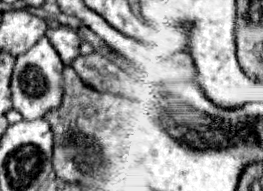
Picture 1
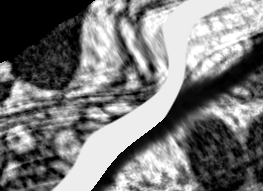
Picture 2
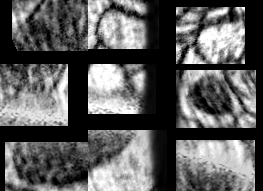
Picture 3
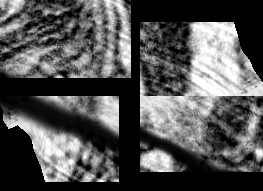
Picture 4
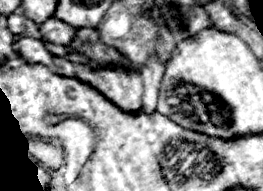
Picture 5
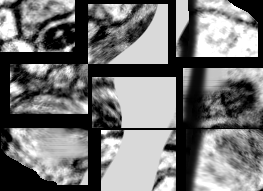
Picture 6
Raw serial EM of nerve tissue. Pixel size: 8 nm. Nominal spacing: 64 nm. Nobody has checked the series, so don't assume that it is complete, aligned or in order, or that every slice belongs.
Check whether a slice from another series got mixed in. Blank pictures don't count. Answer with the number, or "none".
2

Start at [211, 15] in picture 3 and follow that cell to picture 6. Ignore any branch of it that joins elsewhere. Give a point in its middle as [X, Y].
[15, 87]

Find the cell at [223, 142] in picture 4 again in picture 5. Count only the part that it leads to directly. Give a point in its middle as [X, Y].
[145, 21]

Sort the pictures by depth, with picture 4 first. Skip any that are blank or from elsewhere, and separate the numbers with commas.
4, 3, 1, 6, 5

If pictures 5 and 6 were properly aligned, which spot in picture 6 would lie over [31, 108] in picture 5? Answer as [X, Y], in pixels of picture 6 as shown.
[60, 164]

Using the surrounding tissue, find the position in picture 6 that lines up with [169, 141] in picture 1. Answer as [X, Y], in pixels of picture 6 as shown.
[232, 80]

